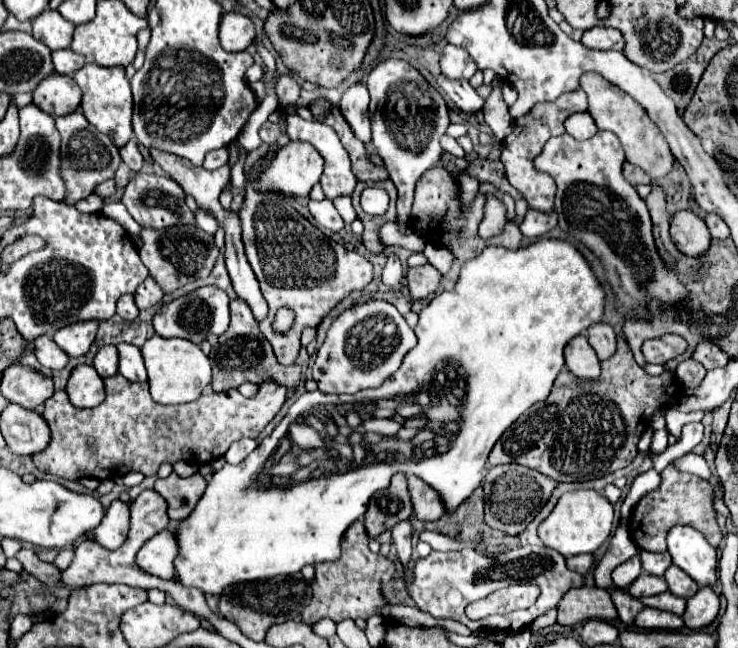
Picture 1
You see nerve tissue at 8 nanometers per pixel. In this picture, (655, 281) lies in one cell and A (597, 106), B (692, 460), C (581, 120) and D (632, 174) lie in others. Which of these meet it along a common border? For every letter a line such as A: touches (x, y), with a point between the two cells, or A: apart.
A: touches (619, 141)
B: apart
C: touches (578, 139)
D: touches (624, 177)

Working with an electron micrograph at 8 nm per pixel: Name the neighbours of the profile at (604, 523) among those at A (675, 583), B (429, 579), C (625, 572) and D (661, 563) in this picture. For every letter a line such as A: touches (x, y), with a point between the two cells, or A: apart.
A: apart
B: touches (553, 549)
C: apart
D: apart

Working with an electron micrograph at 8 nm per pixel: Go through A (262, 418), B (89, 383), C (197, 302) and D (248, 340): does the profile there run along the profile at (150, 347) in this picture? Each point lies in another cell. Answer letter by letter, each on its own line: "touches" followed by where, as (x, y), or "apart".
A: touches (167, 404)
B: apart
C: touches (177, 337)
D: touches (210, 368)

